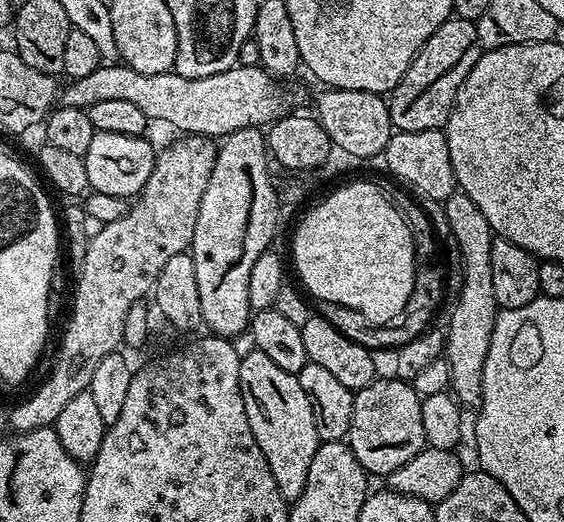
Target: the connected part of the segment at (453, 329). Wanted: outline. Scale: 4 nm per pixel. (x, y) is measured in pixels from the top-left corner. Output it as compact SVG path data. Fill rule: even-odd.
M459 189L449 199L443 200L442 207L444 207L444 223L452 230L451 242L459 249L464 262L462 293L458 293L458 305L454 305L454 317L450 317L450 321L446 324L443 358L447 359L450 365L450 391L456 402L465 408L475 408L480 402L482 369L486 363L486 352L490 349L490 333L494 331L494 321L498 314L494 297L494 277L490 277L490 249L494 232L490 221L482 217L482 209L478 209L478 205L474 205L474 201L470 201L470 197L466 197Z

